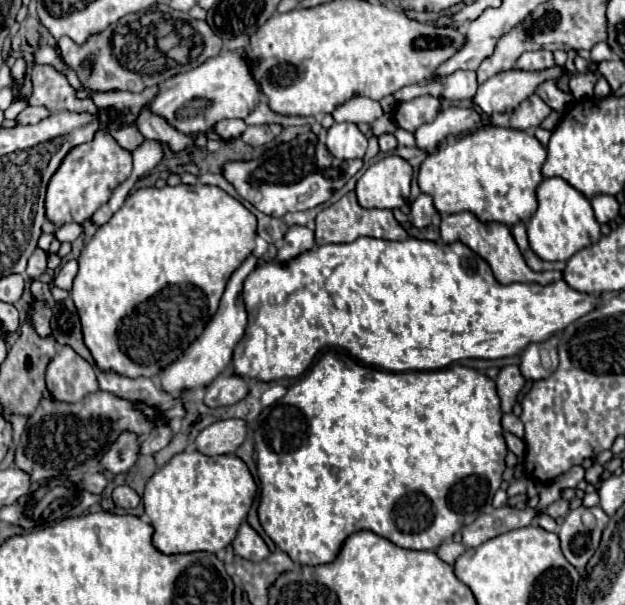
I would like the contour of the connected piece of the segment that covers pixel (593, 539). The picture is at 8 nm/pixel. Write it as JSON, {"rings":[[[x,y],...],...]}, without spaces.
{"rings":[[[579,507],[569,511],[569,515],[565,517],[557,535],[565,559],[577,571],[583,571],[593,553],[597,551],[607,521],[609,517],[601,507],[591,507],[591,509]]]}

